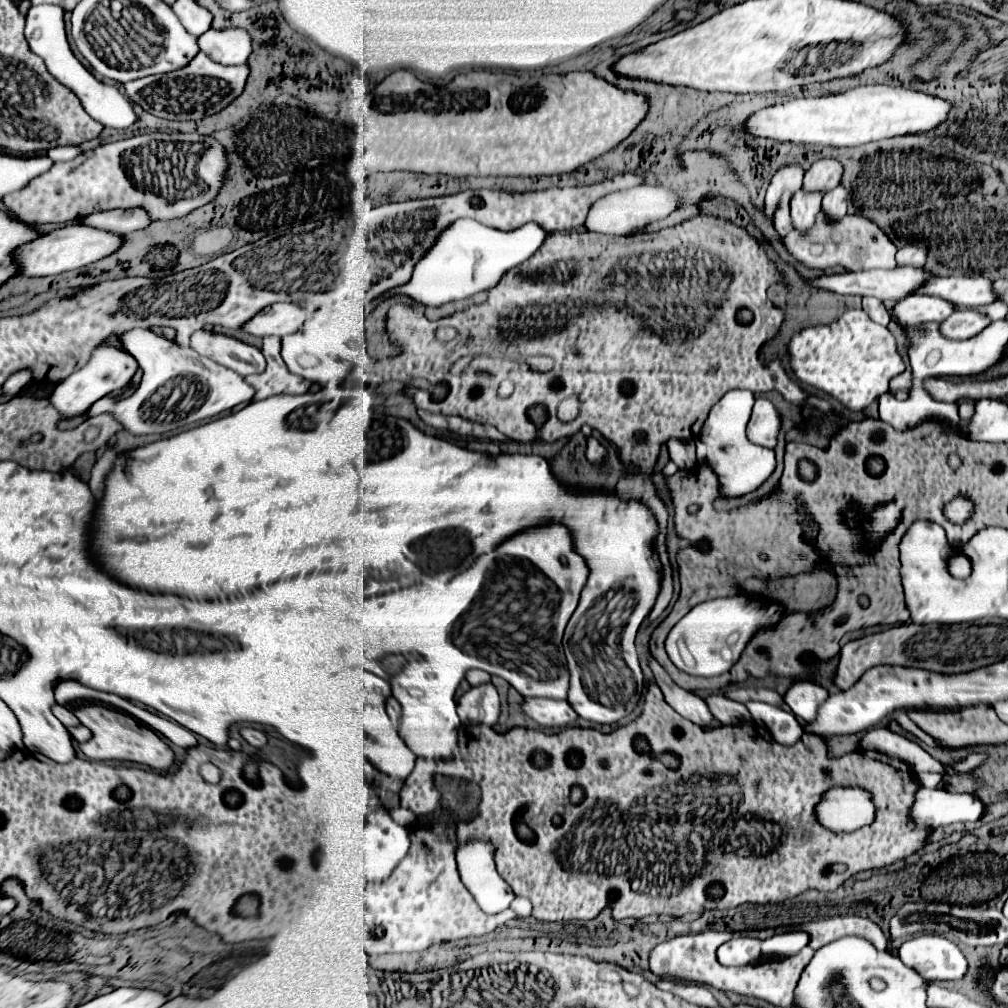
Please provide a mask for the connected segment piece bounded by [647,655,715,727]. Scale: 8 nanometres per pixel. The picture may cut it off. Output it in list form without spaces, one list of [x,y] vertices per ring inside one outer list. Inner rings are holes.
[[[651,655],[647,657],[647,661],[649,661],[649,667],[651,667],[653,675],[655,675],[655,681],[657,681],[659,689],[661,689],[663,695],[665,695],[665,701],[667,701],[681,717],[693,721],[695,725],[701,725],[701,727],[711,725],[711,721],[713,721],[715,717],[711,715],[705,699],[699,697],[699,695],[695,695],[695,693],[689,693],[689,691],[685,691],[685,689],[679,689],[679,687],[671,681],[671,677],[665,673],[665,669],[663,669]]]

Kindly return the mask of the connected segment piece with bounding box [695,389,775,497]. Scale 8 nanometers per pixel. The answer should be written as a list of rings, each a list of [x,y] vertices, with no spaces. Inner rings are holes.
[[[733,389],[721,397],[717,405],[713,405],[699,437],[697,437],[697,461],[701,465],[711,465],[713,471],[719,475],[721,481],[721,493],[727,497],[745,495],[755,491],[757,485],[761,485],[775,469],[775,453],[773,449],[759,447],[751,443],[745,435],[745,425],[751,415],[751,407],[755,403],[755,397],[751,391],[745,389]]]

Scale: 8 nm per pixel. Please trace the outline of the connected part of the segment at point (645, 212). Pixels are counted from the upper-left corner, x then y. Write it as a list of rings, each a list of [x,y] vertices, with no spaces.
[[[639,185],[627,191],[617,191],[611,193],[603,199],[599,199],[585,221],[585,227],[589,231],[597,231],[597,233],[607,233],[607,235],[629,235],[633,231],[643,231],[645,227],[649,227],[655,221],[661,221],[663,217],[667,217],[671,211],[677,209],[677,197],[673,197],[673,191],[661,187],[661,185]]]

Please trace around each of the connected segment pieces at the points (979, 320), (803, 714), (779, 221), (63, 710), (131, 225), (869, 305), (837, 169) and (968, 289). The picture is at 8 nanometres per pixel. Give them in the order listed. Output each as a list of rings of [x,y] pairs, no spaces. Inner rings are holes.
[[[957,311],[955,315],[949,315],[947,321],[943,319],[939,323],[939,333],[949,339],[969,339],[983,331],[989,325],[989,319],[985,315],[979,315],[975,311]]]
[[[797,681],[785,693],[785,703],[791,707],[791,711],[797,717],[801,717],[807,723],[811,723],[811,719],[815,719],[817,709],[825,699],[827,699],[827,691],[811,681]]]
[[[785,197],[779,211],[775,213],[775,231],[779,235],[787,235],[789,231],[793,231],[793,225],[791,225],[791,217],[789,217],[789,199]]]
[[[55,705],[55,707],[53,707],[53,715],[57,715],[57,719],[59,719],[65,727],[75,727],[75,725],[79,725],[79,719],[75,719],[75,715],[73,715],[67,707],[63,707],[63,705]]]
[[[113,209],[113,211],[105,211],[105,213],[91,213],[85,215],[81,219],[77,219],[79,223],[87,223],[89,227],[99,227],[103,231],[115,231],[117,235],[123,233],[131,233],[137,229],[143,229],[149,225],[149,217],[143,209]]]
[[[863,297],[863,309],[869,313],[869,317],[871,317],[875,323],[887,327],[891,321],[883,306],[883,302],[879,299],[875,299],[875,297]]]
[[[821,159],[817,163],[813,163],[813,167],[809,169],[809,173],[805,173],[803,177],[803,189],[813,193],[829,193],[833,187],[839,185],[841,181],[841,163],[835,159]]]
[[[971,275],[971,277],[935,277],[929,279],[929,283],[923,283],[923,289],[917,291],[917,295],[941,295],[941,299],[947,299],[955,305],[973,307],[973,305],[985,305],[993,303],[997,295],[991,291],[991,281],[983,275]]]

